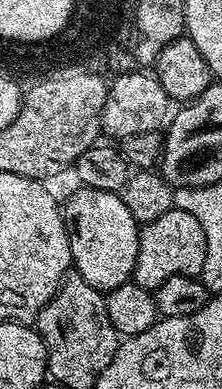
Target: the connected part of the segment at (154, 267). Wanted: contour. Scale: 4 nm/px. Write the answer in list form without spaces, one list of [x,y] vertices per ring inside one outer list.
[[[172,209],[157,221],[142,224],[139,233],[139,262],[134,278],[147,285],[158,285],[174,275],[198,277],[205,265],[205,233],[197,217],[178,209]]]

